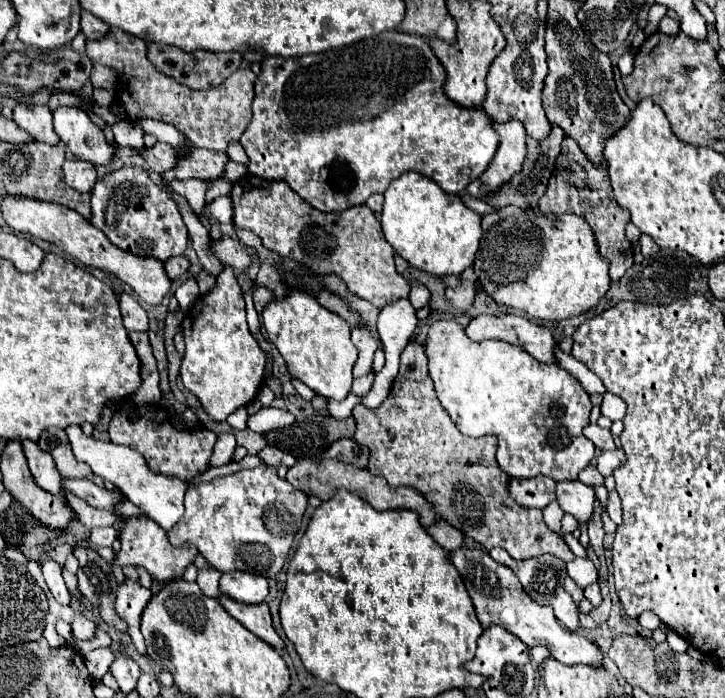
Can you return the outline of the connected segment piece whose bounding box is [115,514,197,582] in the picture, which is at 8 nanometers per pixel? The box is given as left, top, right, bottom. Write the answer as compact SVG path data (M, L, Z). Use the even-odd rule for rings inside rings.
M145 514L129 516L125 526L121 528L121 536L119 538L121 538L121 552L117 554L115 564L119 564L119 566L125 566L125 564L141 566L141 568L145 568L151 574L151 578L155 578L159 582L167 582L171 578L181 576L183 570L197 556L195 546L187 546L187 544L185 546L171 546L171 542L167 542L165 530L159 524L151 522L151 518L147 518Z

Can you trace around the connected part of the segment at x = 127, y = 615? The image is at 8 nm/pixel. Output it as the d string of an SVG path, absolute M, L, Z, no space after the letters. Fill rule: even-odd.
M125 578L123 584L117 586L117 598L115 598L115 612L129 624L129 636L133 640L135 650L141 656L147 656L145 642L139 630L139 614L143 612L143 606L147 606L147 598L151 598L151 590L143 588L139 582Z

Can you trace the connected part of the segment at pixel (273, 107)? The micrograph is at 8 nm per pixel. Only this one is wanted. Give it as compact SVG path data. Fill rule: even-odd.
M387 30L377 36L365 38L361 42L337 48L337 50L327 50L321 54L307 54L299 58L283 58L283 56L265 56L263 64L263 74L259 74L255 82L255 100L253 100L253 120L247 126L247 130L241 136L241 144L249 156L249 174L265 178L265 180L283 180L287 182L305 202L309 202L313 208L321 212L343 212L349 206L363 204L371 194L383 194L385 188L389 186L391 180L401 176L403 172L419 172L431 180L435 180L443 192L447 194L459 194L463 192L469 182L479 178L479 174L489 166L497 144L499 136L493 130L493 122L483 114L481 108L469 110L463 106L457 106L451 102L445 92L443 92L443 82L445 82L445 70L435 58L433 50L429 48L427 38L415 36L415 34L403 34L397 30Z

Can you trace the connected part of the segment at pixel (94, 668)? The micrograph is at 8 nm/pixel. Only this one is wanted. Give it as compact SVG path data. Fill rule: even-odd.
M97 648L85 656L85 666L87 666L89 674L93 676L93 680L101 680L103 674L109 672L109 666L113 660L115 660L115 656L113 656L111 648Z

